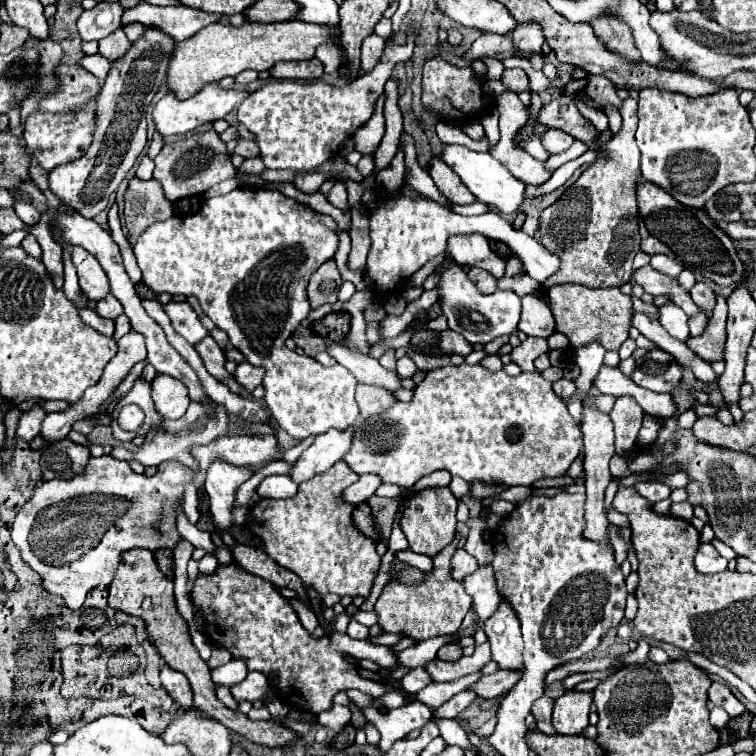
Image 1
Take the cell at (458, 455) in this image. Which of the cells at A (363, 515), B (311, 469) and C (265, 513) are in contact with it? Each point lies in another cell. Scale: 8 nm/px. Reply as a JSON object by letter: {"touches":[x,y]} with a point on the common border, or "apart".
{"A":"apart","B":{"touches":[352,441]},"C":{"touches":[350,467]}}

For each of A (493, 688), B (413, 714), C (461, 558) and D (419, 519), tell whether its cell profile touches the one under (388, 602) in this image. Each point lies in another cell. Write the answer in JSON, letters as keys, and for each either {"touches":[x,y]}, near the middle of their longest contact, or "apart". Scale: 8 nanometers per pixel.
{"A":"apart","B":"apart","C":{"touches":[451,568]},"D":{"touches":[444,547]}}

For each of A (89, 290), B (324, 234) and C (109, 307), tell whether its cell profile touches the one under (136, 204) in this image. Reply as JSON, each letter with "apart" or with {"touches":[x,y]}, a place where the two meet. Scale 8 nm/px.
{"A":"apart","B":{"touches":[150,225]},"C":"apart"}

